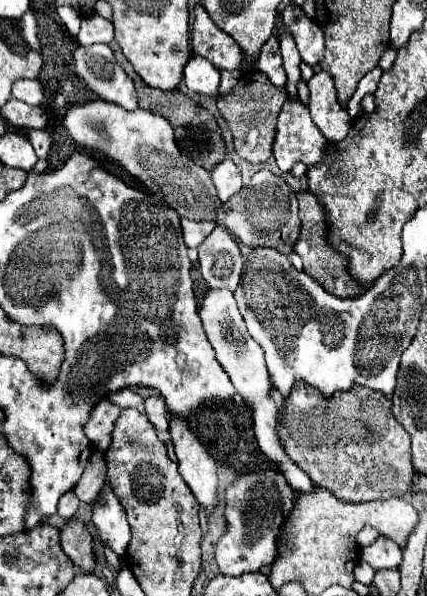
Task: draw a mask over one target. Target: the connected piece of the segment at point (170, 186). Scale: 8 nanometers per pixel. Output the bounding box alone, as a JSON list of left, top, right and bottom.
[63,100,221,220]

